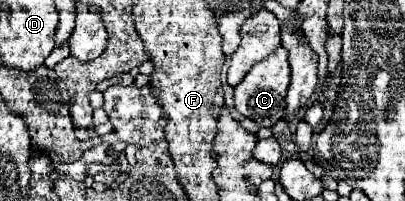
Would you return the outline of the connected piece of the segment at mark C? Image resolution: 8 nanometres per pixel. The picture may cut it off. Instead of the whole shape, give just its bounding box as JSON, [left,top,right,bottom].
[235,47,289,127]

